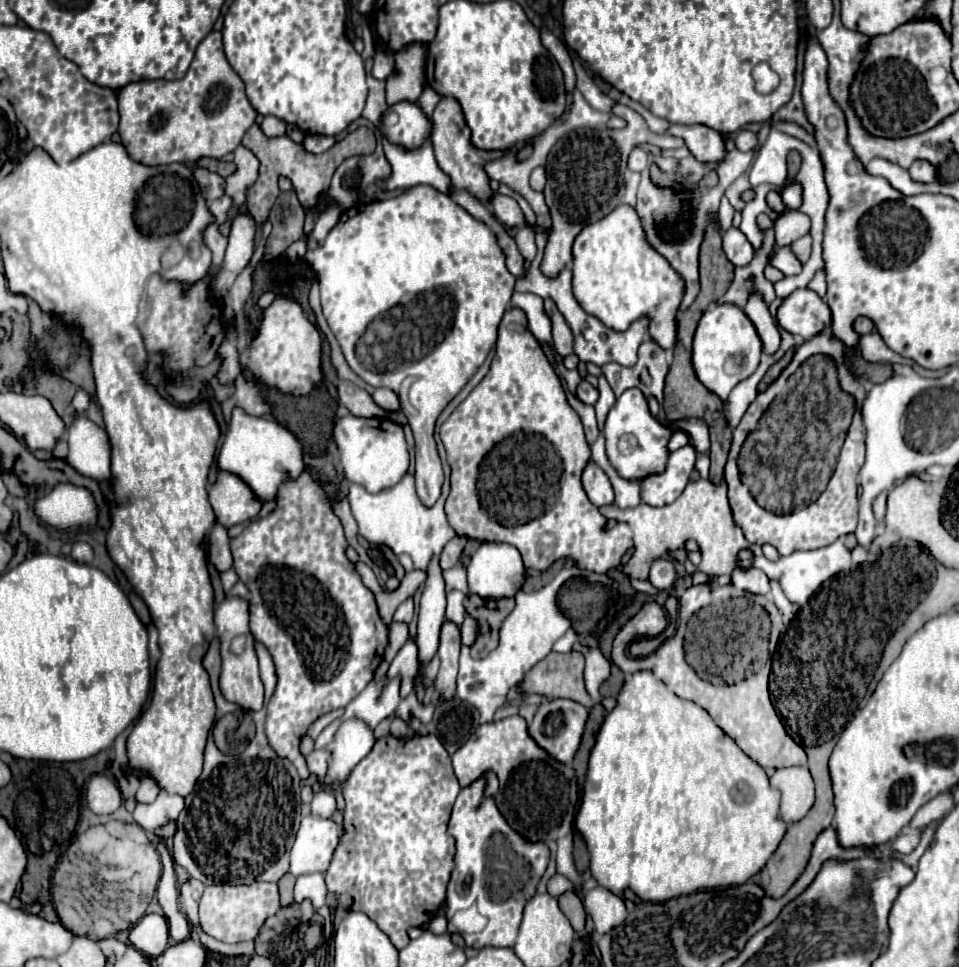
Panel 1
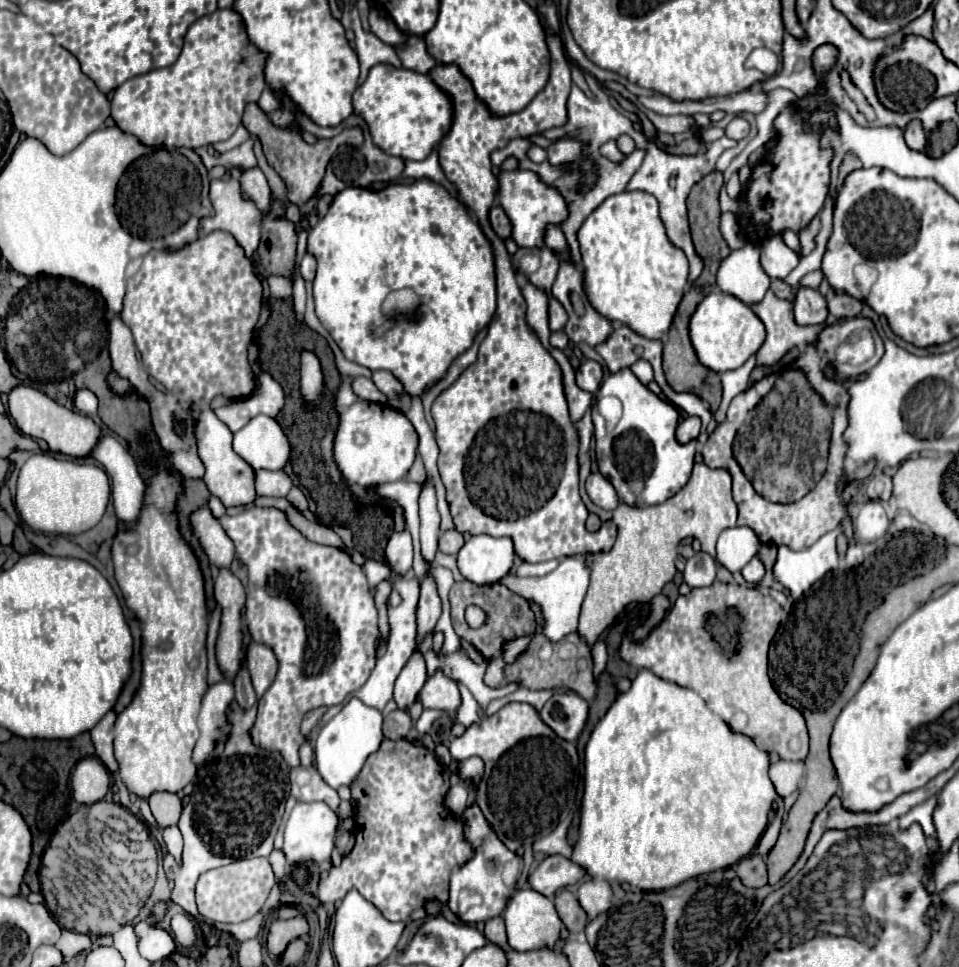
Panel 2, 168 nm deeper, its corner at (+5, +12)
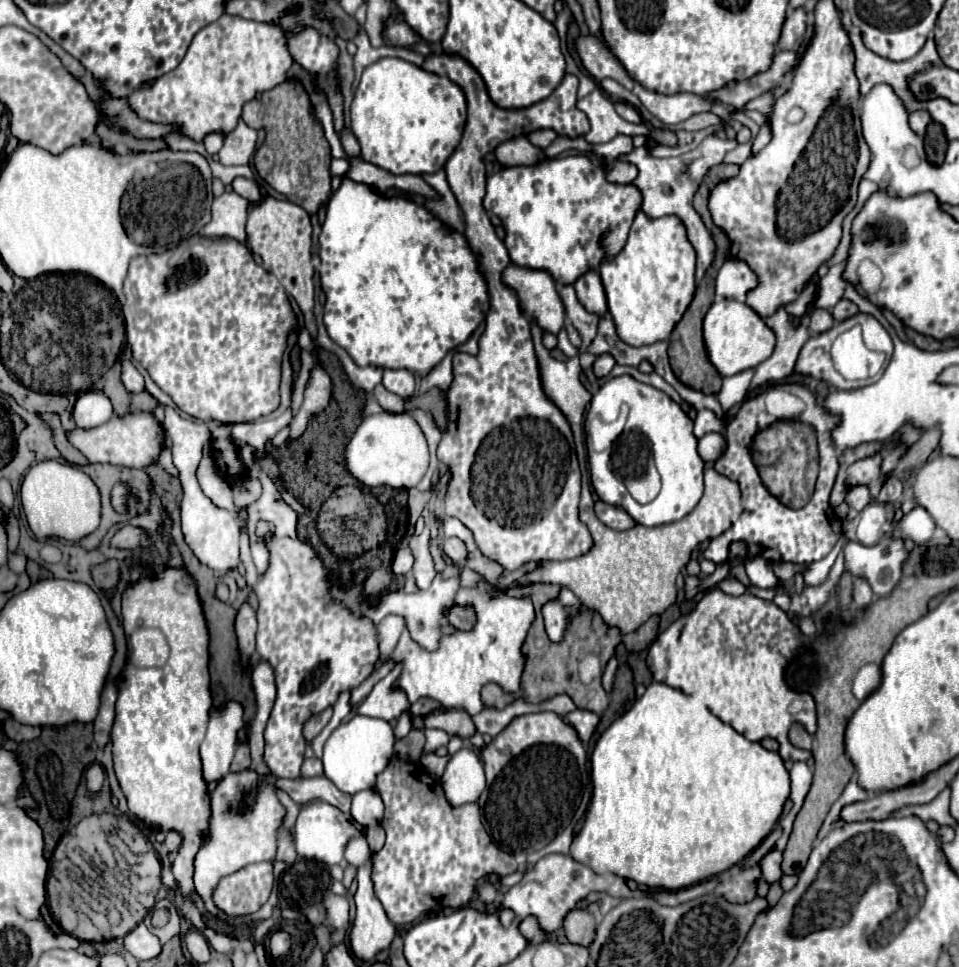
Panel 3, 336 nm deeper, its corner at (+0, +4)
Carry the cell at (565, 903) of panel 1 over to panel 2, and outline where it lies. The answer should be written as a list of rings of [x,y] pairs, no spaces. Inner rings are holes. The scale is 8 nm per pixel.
[[[566,888],[558,890],[556,896],[554,896],[554,904],[556,904],[558,916],[562,918],[562,922],[566,924],[566,928],[572,934],[578,934],[578,932],[582,932],[586,928],[586,924],[588,924],[586,912],[582,910],[578,898],[570,890],[566,890]]]

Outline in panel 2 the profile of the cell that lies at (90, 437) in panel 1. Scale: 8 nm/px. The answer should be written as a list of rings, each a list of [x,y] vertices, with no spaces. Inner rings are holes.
[[[104,432],[98,444],[88,454],[96,462],[100,462],[112,482],[112,498],[116,516],[128,524],[132,524],[142,508],[144,498],[144,482],[138,474],[138,466],[128,448]]]

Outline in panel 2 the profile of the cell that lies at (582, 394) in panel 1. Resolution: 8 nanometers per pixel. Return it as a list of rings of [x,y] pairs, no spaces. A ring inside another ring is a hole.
[[[586,360],[576,372],[576,384],[590,394],[594,394],[598,390],[600,378],[602,378],[602,368],[594,360]]]

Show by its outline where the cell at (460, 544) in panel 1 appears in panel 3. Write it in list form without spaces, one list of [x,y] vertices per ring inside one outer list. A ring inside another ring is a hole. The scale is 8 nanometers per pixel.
[[[445,538],[443,552],[457,564],[465,564],[465,560],[467,560],[467,548],[459,538]]]

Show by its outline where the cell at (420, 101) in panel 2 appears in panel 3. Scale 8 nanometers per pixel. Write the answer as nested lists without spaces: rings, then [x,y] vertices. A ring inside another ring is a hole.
[[[381,58],[363,70],[361,82],[353,94],[349,118],[349,128],[361,146],[361,158],[365,162],[371,162],[391,174],[435,174],[445,168],[447,158],[461,140],[467,118],[467,102],[463,90],[449,78],[427,72],[401,58]]]

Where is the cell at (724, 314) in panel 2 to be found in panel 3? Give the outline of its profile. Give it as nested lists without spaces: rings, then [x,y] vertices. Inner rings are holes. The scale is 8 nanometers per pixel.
[[[719,300],[709,308],[703,322],[703,338],[709,360],[721,376],[735,376],[743,370],[755,368],[757,364],[767,360],[775,348],[773,330],[763,322],[761,316],[757,316],[757,312],[737,300]]]

